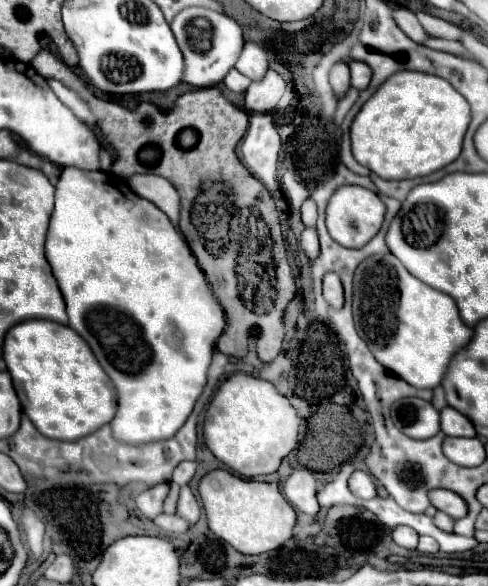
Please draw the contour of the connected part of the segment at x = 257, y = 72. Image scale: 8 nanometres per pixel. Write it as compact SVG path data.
M246 42L244 50L236 62L236 70L248 76L250 80L262 80L262 76L268 70L268 58L266 50L254 42Z

